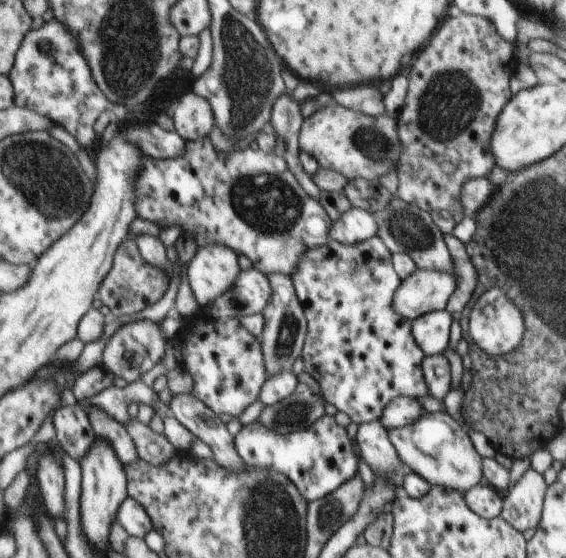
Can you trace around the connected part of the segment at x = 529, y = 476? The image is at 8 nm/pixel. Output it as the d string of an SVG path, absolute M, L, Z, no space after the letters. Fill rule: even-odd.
M528 468L514 486L504 491L506 496L499 516L520 532L536 528L547 488L544 477Z

